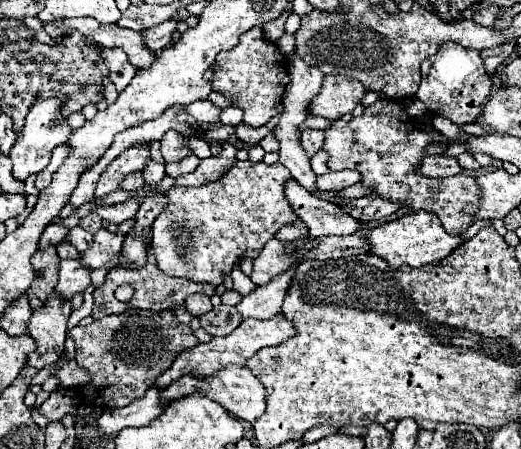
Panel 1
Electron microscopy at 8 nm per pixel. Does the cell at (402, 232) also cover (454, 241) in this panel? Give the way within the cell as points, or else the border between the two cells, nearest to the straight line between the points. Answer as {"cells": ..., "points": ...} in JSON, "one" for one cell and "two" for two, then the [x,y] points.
{"cells":"one","points":[[434,233]]}

